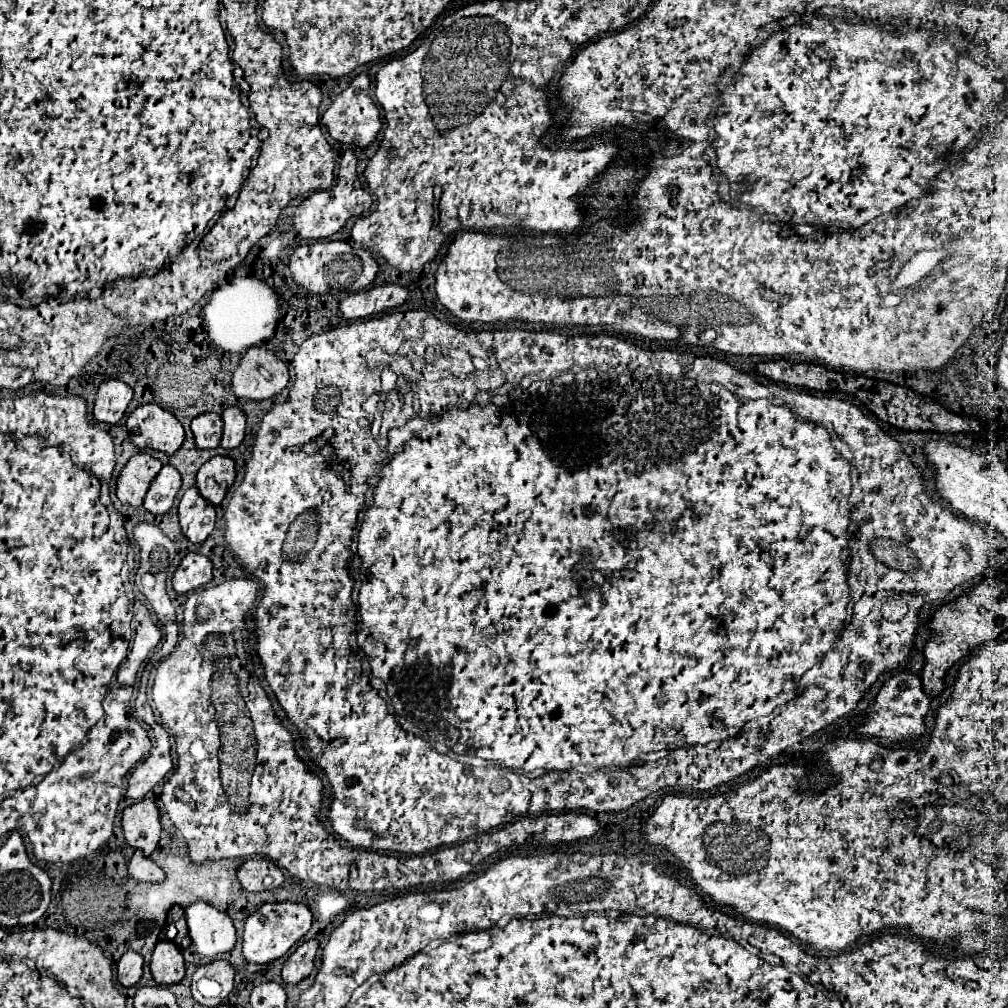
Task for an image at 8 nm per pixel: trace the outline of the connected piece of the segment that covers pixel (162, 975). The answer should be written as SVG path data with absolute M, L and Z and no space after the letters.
M157 942L151 956L151 974L159 984L175 984L185 976L181 950L171 942Z

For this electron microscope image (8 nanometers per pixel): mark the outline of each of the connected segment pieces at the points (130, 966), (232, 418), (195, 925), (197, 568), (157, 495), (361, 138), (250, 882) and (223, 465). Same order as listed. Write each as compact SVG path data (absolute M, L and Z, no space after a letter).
M133 950L125 952L121 956L121 960L117 962L117 980L119 980L119 984L129 988L129 986L139 982L141 974L143 974L143 958Z
M227 406L221 416L223 416L223 440L221 440L221 446L223 448L237 448L245 438L247 416L237 406Z
M195 902L185 910L189 936L199 956L215 958L235 946L235 926L231 918L217 908Z
M189 552L173 574L173 588L177 594L185 594L189 590L195 590L195 588L207 584L211 578L213 578L211 560L203 554Z
M163 466L151 482L143 506L153 514L165 514L171 510L173 500L181 488L181 474L175 466Z
M359 74L351 80L349 88L343 90L333 104L327 108L327 112L321 118L321 124L327 128L329 136L337 142L345 142L349 146L357 146L357 148L365 148L369 146L377 132L381 130L381 116L379 116L379 108L375 106L375 102L369 96L369 78L365 74Z
M255 858L255 860L247 860L237 870L237 878L245 890L265 892L265 890L275 890L283 882L283 872L277 868L275 862Z
M215 456L197 472L199 492L211 500L211 504L221 504L227 490L235 482L235 460L229 456Z

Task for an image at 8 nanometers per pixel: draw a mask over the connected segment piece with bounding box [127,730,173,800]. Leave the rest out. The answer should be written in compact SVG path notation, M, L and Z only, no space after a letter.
M153 732L153 748L149 758L145 758L127 780L127 796L133 800L145 798L157 782L161 782L167 772L173 768L171 760L171 742L169 732Z

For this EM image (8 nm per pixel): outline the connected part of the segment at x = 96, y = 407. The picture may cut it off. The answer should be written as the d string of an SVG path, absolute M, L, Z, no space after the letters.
M105 380L97 388L95 404L93 404L93 416L97 422L115 424L125 414L129 402L133 398L133 390L123 384L121 380Z

